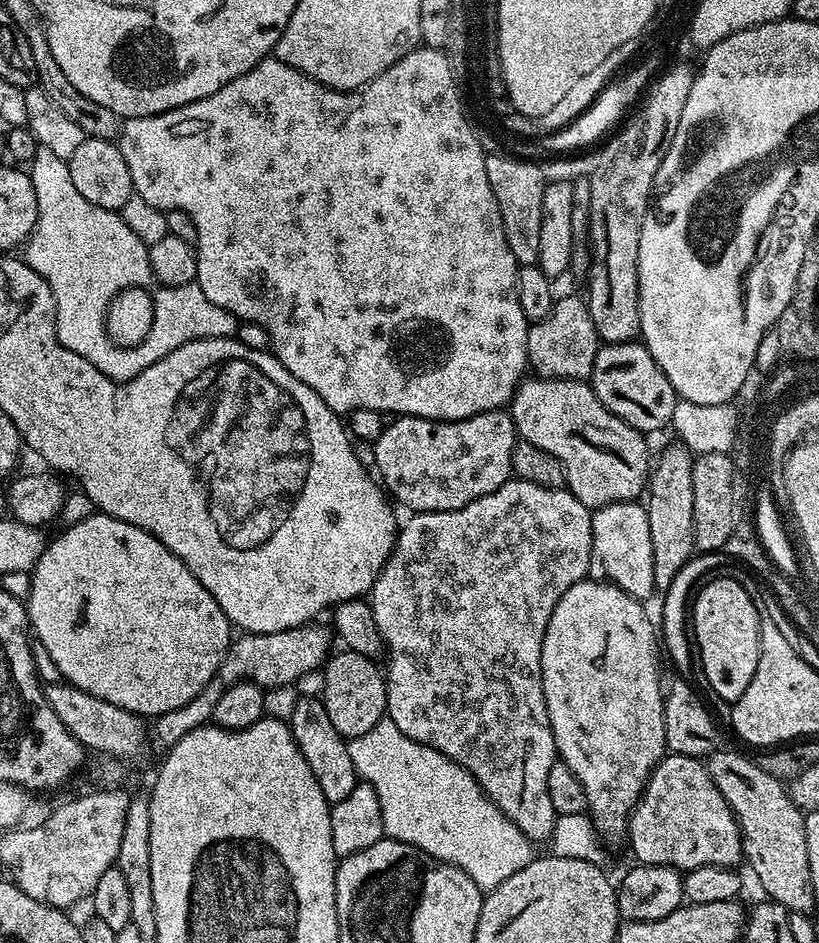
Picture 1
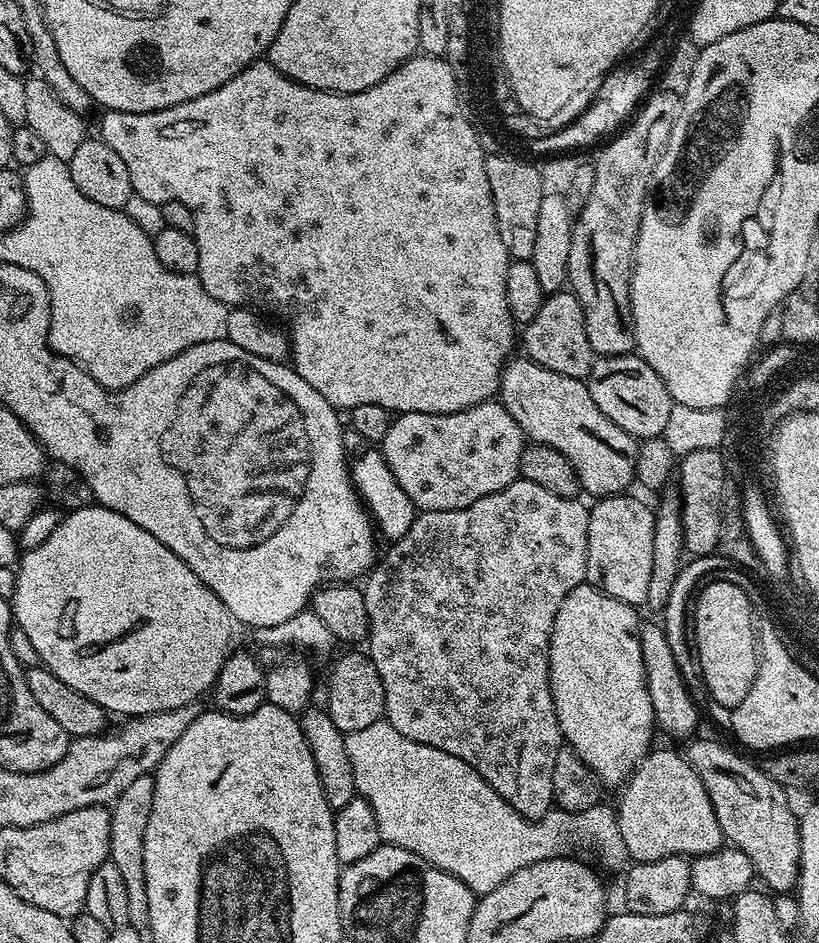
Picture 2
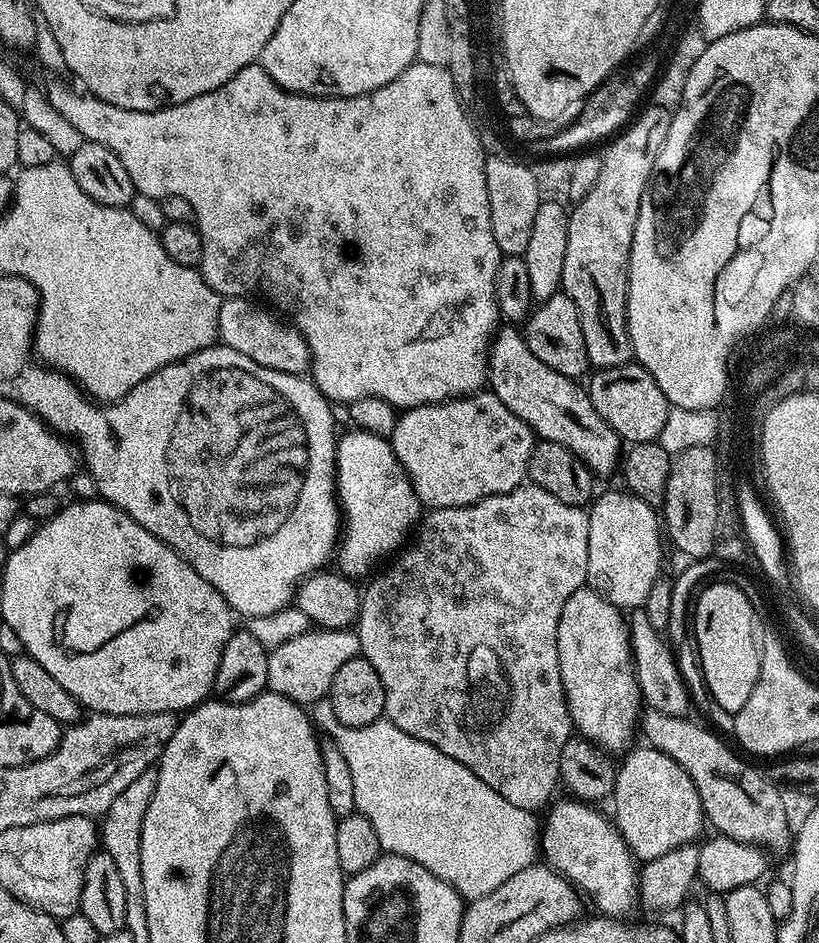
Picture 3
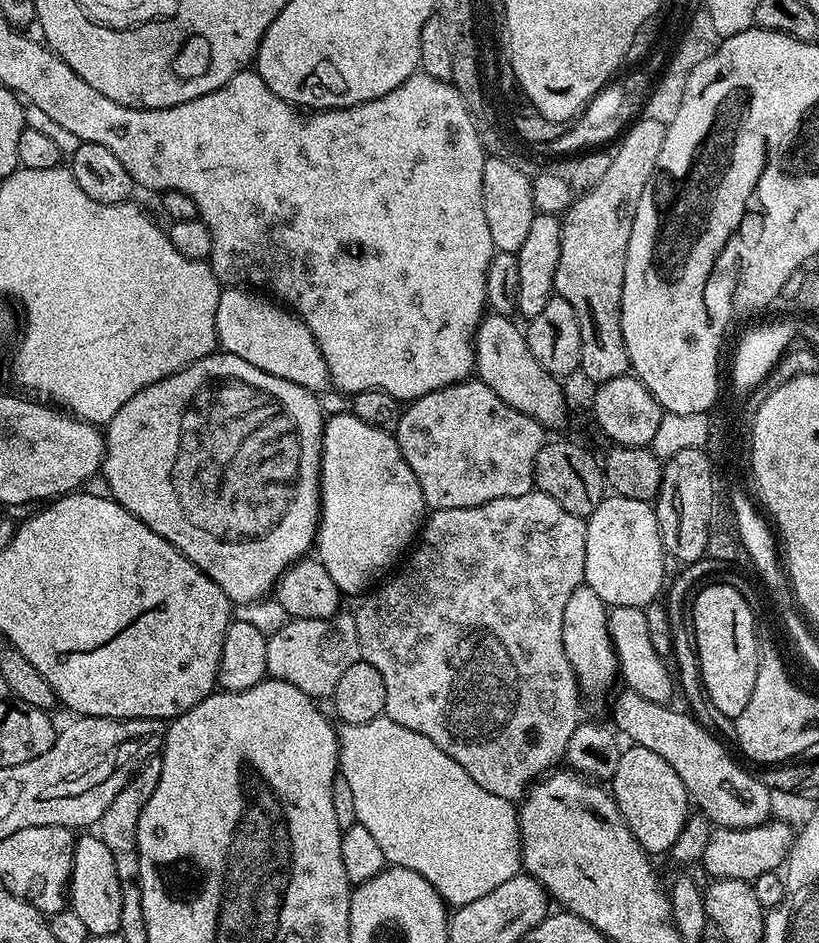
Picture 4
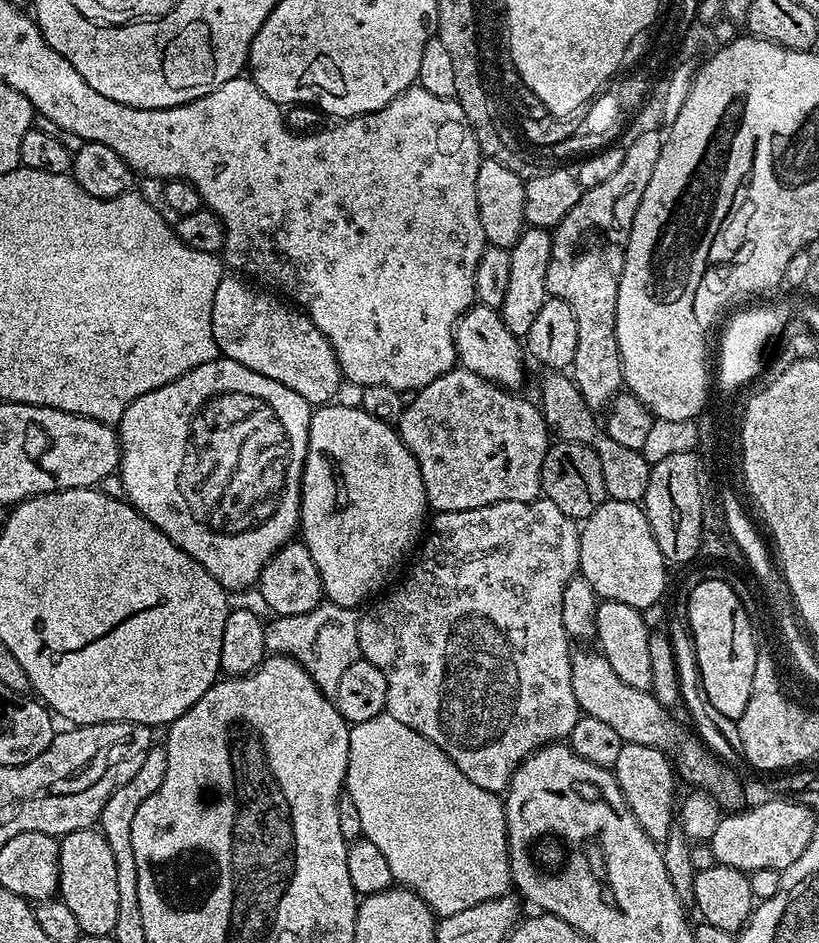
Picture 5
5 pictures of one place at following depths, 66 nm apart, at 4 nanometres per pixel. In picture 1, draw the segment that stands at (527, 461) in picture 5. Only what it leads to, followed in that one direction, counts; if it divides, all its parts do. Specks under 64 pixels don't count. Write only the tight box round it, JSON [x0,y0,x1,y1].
[370,410,518,513]

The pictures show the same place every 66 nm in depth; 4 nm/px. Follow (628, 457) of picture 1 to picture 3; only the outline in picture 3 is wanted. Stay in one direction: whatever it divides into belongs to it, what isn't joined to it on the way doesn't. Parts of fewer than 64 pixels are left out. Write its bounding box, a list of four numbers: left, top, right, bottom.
[488,326,622,477]

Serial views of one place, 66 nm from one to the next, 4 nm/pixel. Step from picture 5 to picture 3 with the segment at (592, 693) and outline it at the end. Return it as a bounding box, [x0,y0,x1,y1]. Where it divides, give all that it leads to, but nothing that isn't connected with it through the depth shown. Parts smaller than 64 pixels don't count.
[638,710,794,853]

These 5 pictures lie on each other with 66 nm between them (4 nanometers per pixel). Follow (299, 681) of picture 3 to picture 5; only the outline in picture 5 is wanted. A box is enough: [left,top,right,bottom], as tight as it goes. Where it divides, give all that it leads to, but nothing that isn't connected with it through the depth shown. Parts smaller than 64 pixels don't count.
[264,602,361,698]

